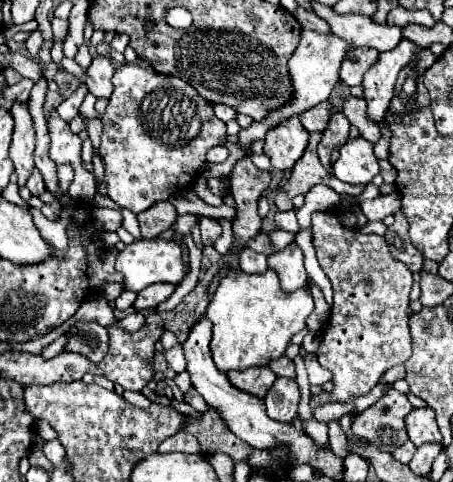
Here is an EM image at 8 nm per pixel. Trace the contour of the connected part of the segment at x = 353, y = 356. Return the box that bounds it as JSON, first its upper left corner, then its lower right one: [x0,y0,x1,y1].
[311,212,411,408]

